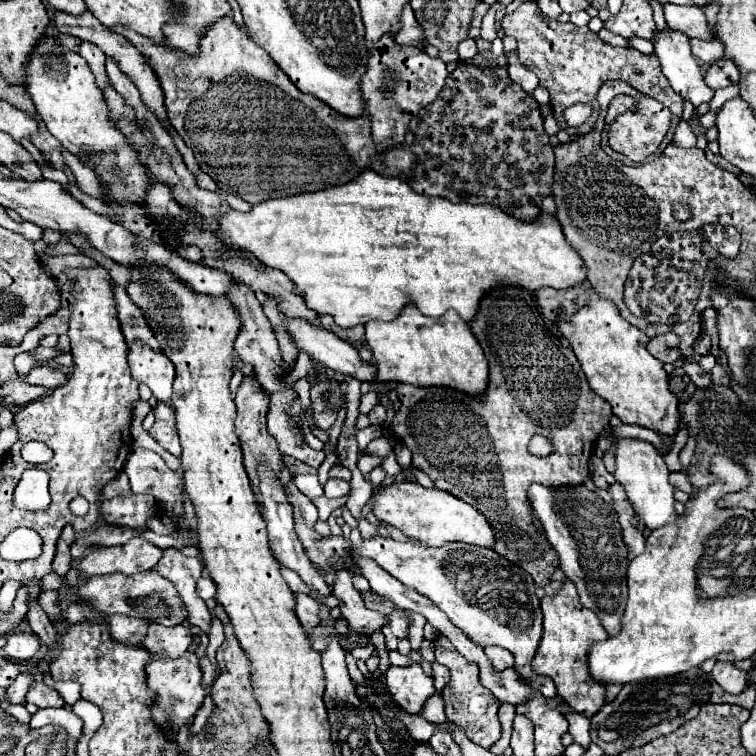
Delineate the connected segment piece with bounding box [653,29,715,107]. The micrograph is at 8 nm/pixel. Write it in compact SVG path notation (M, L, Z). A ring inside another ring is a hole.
M659 31L653 39L655 53L661 61L663 75L669 79L675 93L691 101L695 107L707 103L713 97L713 89L705 83L701 65L691 53L689 37L675 31Z

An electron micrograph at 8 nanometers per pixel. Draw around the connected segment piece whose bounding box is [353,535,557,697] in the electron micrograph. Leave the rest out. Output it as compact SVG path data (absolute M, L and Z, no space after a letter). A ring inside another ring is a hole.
M373 535L371 539L361 539L361 545L353 547L353 555L373 559L403 585L429 597L449 617L449 621L477 645L499 645L509 649L515 657L517 673L533 683L533 687L537 687L543 695L557 695L555 683L549 677L535 675L531 669L531 659L541 639L543 619L539 597L535 597L535 581L527 571L493 549L457 541L445 543L443 547L425 547L413 539L401 543L391 537Z

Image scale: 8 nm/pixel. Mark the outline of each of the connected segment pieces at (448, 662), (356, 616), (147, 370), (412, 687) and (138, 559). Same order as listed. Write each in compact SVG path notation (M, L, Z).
M439 635L435 639L435 659L437 663L449 667L451 671L451 681L445 685L445 689L441 691L443 699L445 699L445 715L447 721L455 723L473 743L491 749L491 745L501 737L501 725L497 719L497 709L499 709L499 699L485 689L479 683L479 669L475 663L465 661L455 647L451 645L451 641L445 635Z
M349 571L335 573L335 583L333 583L331 593L339 599L341 613L347 617L349 627L357 629L359 633L367 633L367 635L371 635L373 631L383 627L387 617L383 613L375 613L365 607L361 593L353 587Z
M133 343L133 347L129 347L127 359L129 359L133 379L145 383L153 391L157 401L163 401L173 409L171 393L173 393L175 367L171 359L163 353L149 351L145 343Z
M419 663L407 667L391 665L385 673L385 683L393 693L395 703L407 713L419 713L425 699L435 693L433 677L427 675Z
M133 537L125 545L91 547L77 563L77 571L83 577L111 573L135 575L141 571L149 571L159 559L161 559L159 547L155 547L143 537Z

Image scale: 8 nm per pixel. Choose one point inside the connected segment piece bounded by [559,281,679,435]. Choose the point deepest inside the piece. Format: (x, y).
(613, 354)

